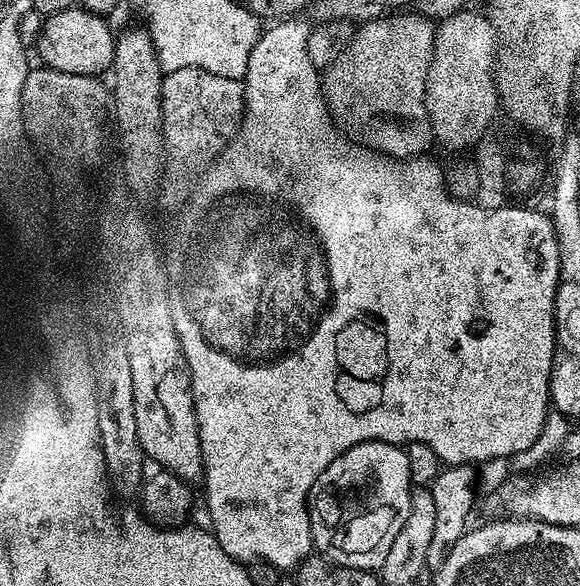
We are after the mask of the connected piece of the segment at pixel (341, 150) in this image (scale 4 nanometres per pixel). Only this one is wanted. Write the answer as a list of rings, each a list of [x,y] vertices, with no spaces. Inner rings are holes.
[[[285,18],[285,19],[282,19],[282,20],[281,20],[281,21],[280,21],[280,22],[273,22],[273,23],[277,23],[277,24],[273,24],[273,25],[271,25],[271,26],[270,26],[270,28],[268,28],[268,27],[266,27],[266,28],[265,28],[265,29],[264,29],[264,31],[262,31],[262,33],[261,33],[261,35],[260,35],[260,36],[258,36],[258,38],[257,38],[257,41],[256,41],[256,42],[255,42],[255,46],[254,46],[254,47],[253,47],[253,49],[252,49],[252,50],[251,50],[251,58],[250,58],[250,59],[249,59],[249,61],[248,61],[248,62],[247,62],[247,74],[246,74],[246,75],[245,75],[245,79],[244,79],[244,81],[243,81],[243,83],[244,83],[244,86],[245,86],[245,114],[244,114],[244,116],[242,116],[242,118],[241,118],[241,122],[240,122],[240,125],[239,125],[239,127],[238,127],[238,129],[237,129],[237,131],[236,131],[236,132],[234,132],[234,134],[233,134],[233,138],[232,138],[232,140],[230,140],[230,141],[229,141],[229,143],[228,143],[228,144],[226,144],[226,145],[225,145],[225,147],[224,147],[224,148],[222,148],[222,149],[220,149],[220,151],[218,151],[218,153],[217,153],[217,155],[216,155],[216,156],[214,156],[214,157],[212,157],[212,160],[211,160],[211,163],[210,163],[210,164],[209,164],[209,165],[208,165],[208,167],[206,167],[206,168],[205,168],[205,169],[204,169],[204,171],[202,171],[202,172],[201,172],[201,173],[200,173],[200,175],[198,175],[198,176],[197,176],[197,177],[196,177],[196,180],[195,180],[195,183],[194,183],[194,184],[193,184],[193,185],[192,185],[192,187],[190,187],[190,188],[189,188],[189,189],[188,189],[188,192],[187,192],[187,195],[186,195],[186,196],[185,196],[185,197],[184,197],[184,200],[183,200],[183,203],[182,203],[182,204],[181,204],[181,205],[180,205],[180,208],[179,208],[179,211],[178,211],[178,212],[177,212],[177,213],[176,213],[176,215],[177,215],[177,214],[178,214],[178,216],[177,216],[177,221],[175,221],[175,222],[174,222],[174,224],[173,224],[173,233],[171,233],[171,234],[170,234],[170,236],[169,236],[169,241],[167,241],[167,242],[166,242],[166,244],[163,244],[163,263],[164,263],[164,265],[165,265],[165,277],[166,277],[166,278],[167,278],[167,282],[168,282],[168,283],[169,283],[169,306],[170,306],[170,308],[171,308],[171,322],[175,322],[175,334],[176,334],[176,335],[177,335],[177,337],[178,337],[178,338],[179,338],[179,342],[180,342],[180,343],[181,343],[181,345],[182,345],[182,346],[183,346],[183,354],[184,354],[184,355],[185,355],[185,357],[186,357],[186,358],[187,358],[187,366],[188,366],[188,367],[189,367],[189,373],[190,373],[190,374],[191,374],[191,394],[192,394],[192,395],[193,395],[193,401],[194,401],[194,402],[195,402],[195,418],[196,418],[196,419],[197,419],[197,421],[198,421],[198,422],[199,422],[199,442],[200,442],[200,443],[201,443],[201,449],[202,449],[202,450],[203,450],[203,466],[204,466],[204,467],[205,467],[205,475],[204,475],[204,477],[203,477],[203,485],[204,485],[204,484],[205,484],[205,504],[206,504],[206,506],[207,506],[207,507],[209,507],[209,520],[210,520],[210,522],[209,522],[209,521],[208,521],[208,523],[209,523],[209,524],[210,524],[210,525],[211,525],[211,528],[212,528],[212,531],[213,531],[213,532],[214,532],[214,533],[215,533],[215,535],[216,535],[216,538],[217,538],[217,541],[218,541],[218,542],[219,542],[219,546],[223,546],[223,550],[224,550],[224,551],[225,551],[225,552],[226,552],[226,554],[228,554],[228,555],[229,555],[229,556],[230,556],[230,557],[231,557],[231,558],[235,558],[235,559],[236,559],[236,560],[239,560],[239,561],[242,561],[242,562],[252,562],[252,561],[254,561],[254,560],[266,560],[266,561],[267,561],[267,562],[271,562],[271,564],[272,564],[272,565],[273,565],[273,566],[275,566],[275,567],[276,567],[276,568],[280,568],[280,569],[282,569],[282,570],[288,570],[288,568],[289,568],[289,570],[293,570],[293,569],[296,569],[296,567],[297,567],[297,565],[298,565],[298,564],[300,564],[300,563],[301,563],[301,561],[302,561],[302,560],[304,560],[304,559],[305,559],[305,557],[306,557],[306,556],[308,556],[308,555],[310,555],[310,553],[312,553],[312,552],[313,552],[313,551],[314,551],[314,547],[313,547],[313,535],[312,535],[312,534],[311,534],[311,526],[310,526],[310,525],[309,525],[309,506],[308,506],[308,503],[307,503],[307,501],[308,501],[308,498],[309,498],[309,491],[310,491],[310,490],[311,490],[311,486],[315,486],[315,478],[319,478],[319,474],[323,474],[323,470],[327,470],[327,466],[331,466],[331,462],[335,462],[335,458],[339,458],[339,454],[343,454],[343,453],[344,453],[344,452],[345,452],[345,451],[347,451],[347,450],[348,450],[348,448],[350,448],[350,447],[351,447],[351,446],[355,446],[355,445],[356,445],[356,444],[362,444],[362,443],[363,443],[363,442],[367,442],[367,441],[368,441],[368,440],[378,440],[378,441],[379,441],[379,442],[387,442],[387,443],[388,443],[388,444],[396,444],[396,445],[398,445],[398,446],[408,446],[408,445],[410,445],[410,444],[414,444],[414,443],[415,443],[415,442],[427,442],[427,446],[431,446],[431,450],[435,450],[435,454],[439,454],[439,458],[440,458],[440,459],[441,459],[441,462],[442,462],[442,465],[445,465],[445,466],[448,466],[448,465],[450,465],[450,464],[472,464],[472,465],[474,465],[474,466],[477,466],[477,465],[480,465],[480,463],[479,463],[479,462],[480,462],[480,460],[501,460],[501,459],[502,459],[502,460],[501,460],[501,461],[504,461],[504,460],[505,460],[505,459],[506,459],[506,458],[508,458],[508,457],[511,457],[511,456],[514,456],[514,455],[515,455],[515,454],[519,454],[519,453],[520,453],[520,452],[522,452],[522,451],[523,451],[523,450],[527,450],[527,446],[531,446],[531,442],[535,442],[535,438],[539,438],[539,434],[540,434],[540,433],[541,433],[541,431],[542,431],[542,430],[543,430],[543,426],[544,426],[544,425],[545,425],[545,418],[546,418],[546,416],[548,416],[548,415],[549,415],[549,413],[550,413],[550,411],[551,411],[551,401],[550,401],[550,398],[549,398],[549,375],[550,375],[550,374],[551,374],[551,366],[552,366],[552,365],[553,365],[553,303],[554,303],[554,302],[555,302],[555,294],[556,294],[556,293],[557,293],[557,281],[558,281],[558,280],[560,280],[560,279],[561,279],[561,271],[560,271],[560,270],[559,270],[559,246],[558,246],[558,245],[557,245],[557,244],[556,244],[556,234],[555,234],[555,230],[554,230],[554,229],[553,229],[553,226],[552,226],[552,222],[551,222],[551,220],[550,220],[550,217],[549,217],[549,216],[548,216],[548,215],[546,215],[546,213],[545,213],[545,212],[544,212],[544,211],[542,211],[542,213],[541,213],[541,212],[536,212],[536,210],[535,210],[535,209],[533,209],[533,208],[512,208],[512,206],[506,206],[506,207],[503,207],[503,208],[484,208],[484,207],[483,207],[483,206],[479,206],[479,205],[478,205],[478,204],[476,204],[476,202],[470,202],[470,201],[467,201],[467,200],[456,200],[456,198],[454,198],[454,197],[453,197],[453,196],[452,196],[452,194],[451,194],[451,193],[450,193],[450,192],[449,192],[449,191],[447,191],[447,190],[446,190],[446,188],[445,188],[445,174],[444,174],[444,171],[443,171],[443,168],[442,168],[442,165],[441,165],[441,164],[440,164],[440,163],[438,163],[438,164],[436,164],[436,162],[435,162],[435,161],[433,161],[433,160],[428,160],[428,159],[429,159],[429,158],[430,158],[430,157],[429,157],[429,156],[428,156],[428,155],[425,155],[425,154],[422,154],[422,155],[420,155],[420,156],[406,156],[406,157],[404,157],[404,158],[402,158],[402,157],[399,157],[399,156],[385,156],[385,155],[384,155],[384,154],[383,154],[383,153],[381,153],[381,152],[376,152],[376,151],[375,151],[375,150],[371,150],[371,149],[370,149],[370,148],[364,148],[364,146],[363,146],[363,145],[361,145],[361,144],[356,144],[356,143],[355,143],[355,142],[354,142],[354,140],[351,140],[351,139],[349,139],[349,137],[348,137],[348,136],[346,136],[346,135],[345,135],[345,133],[344,133],[344,132],[342,132],[342,131],[341,131],[341,129],[340,129],[340,128],[338,128],[338,126],[337,126],[337,124],[336,124],[336,122],[335,122],[335,121],[333,121],[333,118],[332,118],[332,116],[330,116],[330,114],[329,114],[329,107],[328,107],[328,106],[326,106],[326,104],[325,104],[325,94],[324,94],[324,91],[323,91],[323,76],[322,76],[322,73],[321,73],[321,72],[320,72],[320,71],[319,71],[319,70],[318,70],[318,68],[317,68],[317,67],[316,67],[316,66],[315,66],[315,65],[314,65],[314,64],[313,64],[313,63],[312,63],[312,62],[311,62],[311,57],[310,57],[310,56],[309,56],[309,55],[308,55],[308,54],[307,54],[307,34],[308,34],[308,33],[309,33],[309,30],[310,30],[310,27],[311,27],[311,24],[310,24],[310,21],[309,21],[309,20],[308,20],[308,19],[306,19],[306,20],[307,20],[307,21],[305,21],[305,20],[297,20],[297,19],[301,19],[301,18]]]

